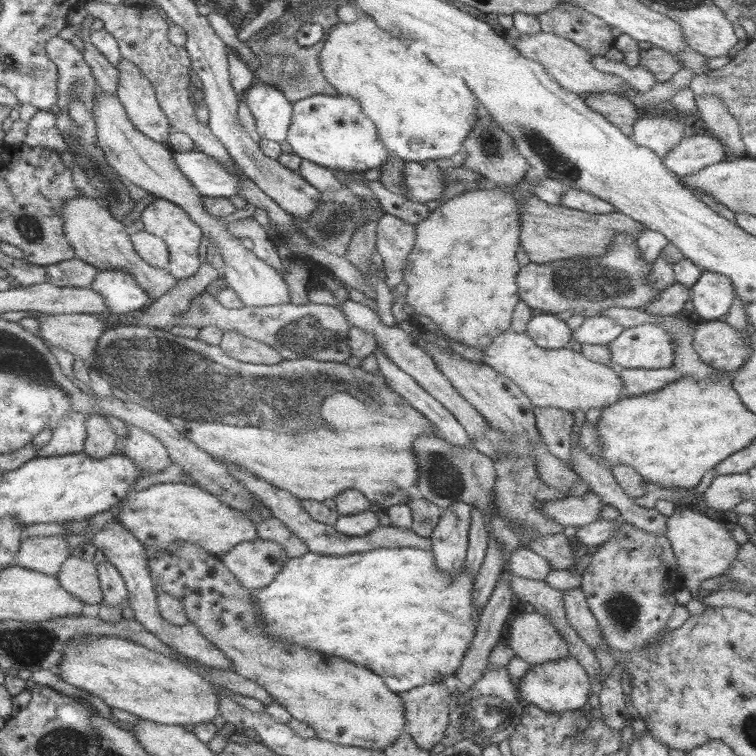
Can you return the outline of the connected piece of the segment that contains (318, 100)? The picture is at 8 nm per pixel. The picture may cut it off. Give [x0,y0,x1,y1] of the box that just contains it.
[287,94,389,172]

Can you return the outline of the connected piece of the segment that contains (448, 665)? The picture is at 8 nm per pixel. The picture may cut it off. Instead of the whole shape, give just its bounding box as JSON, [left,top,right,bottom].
[249,547,479,693]

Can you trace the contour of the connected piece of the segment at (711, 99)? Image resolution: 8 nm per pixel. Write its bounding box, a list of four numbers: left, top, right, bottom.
[695,95,746,156]

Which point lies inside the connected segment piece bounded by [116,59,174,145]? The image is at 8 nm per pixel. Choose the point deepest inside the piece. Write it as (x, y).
(135, 92)

